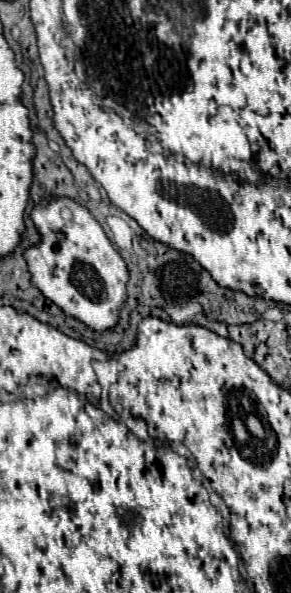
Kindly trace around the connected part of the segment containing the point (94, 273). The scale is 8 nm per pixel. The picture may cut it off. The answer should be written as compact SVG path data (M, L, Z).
M41 199L31 211L31 221L41 237L37 245L23 251L33 285L91 329L111 329L119 319L119 305L127 299L127 267L101 225L75 199Z

